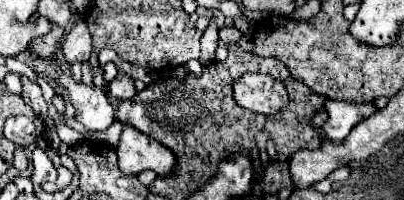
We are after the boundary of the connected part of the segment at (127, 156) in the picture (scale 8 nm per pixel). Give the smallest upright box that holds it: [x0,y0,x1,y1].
[116,125,176,175]

